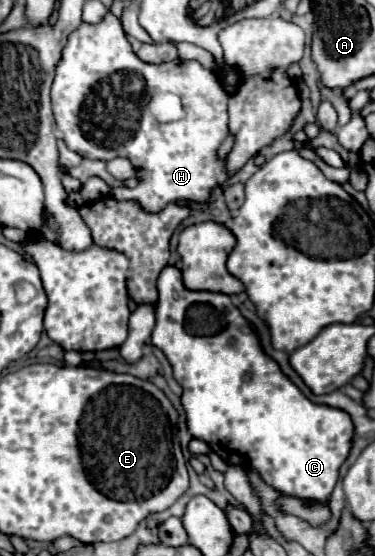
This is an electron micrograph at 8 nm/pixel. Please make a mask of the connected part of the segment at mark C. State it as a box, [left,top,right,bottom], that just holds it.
[151,266,355,504]

